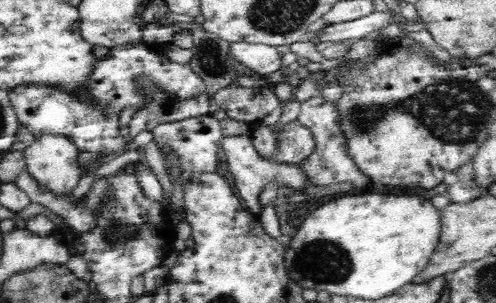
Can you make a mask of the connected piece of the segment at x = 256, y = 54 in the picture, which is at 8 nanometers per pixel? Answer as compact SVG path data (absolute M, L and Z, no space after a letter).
M241 41L231 43L229 53L241 67L247 67L260 76L268 77L271 73L284 69L279 51L270 45Z

